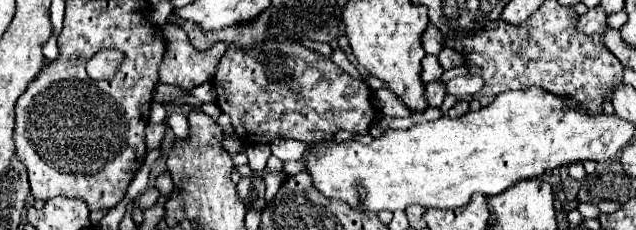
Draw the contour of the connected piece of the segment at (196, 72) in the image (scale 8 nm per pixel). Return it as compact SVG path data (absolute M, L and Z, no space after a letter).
M165 23L163 37L167 41L167 51L165 51L165 57L159 65L159 81L167 83L167 85L175 85L183 91L191 91L193 87L205 83L205 81L211 81L215 75L215 69L219 65L221 55L227 51L227 47L223 47L223 43L217 43L211 51L205 51L205 53L195 51L187 39L187 33L177 23Z

